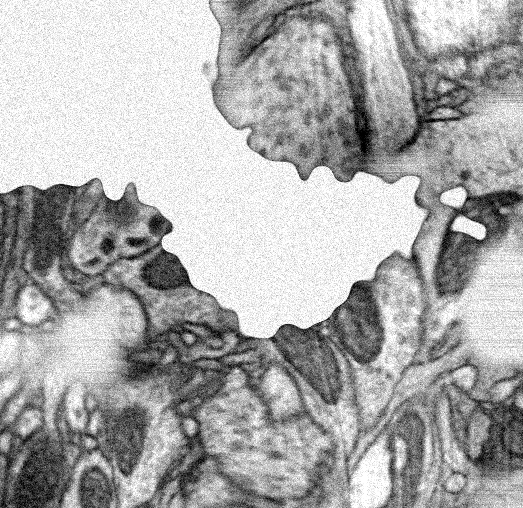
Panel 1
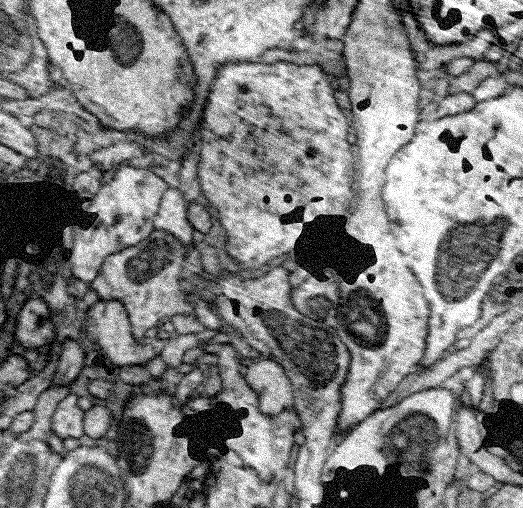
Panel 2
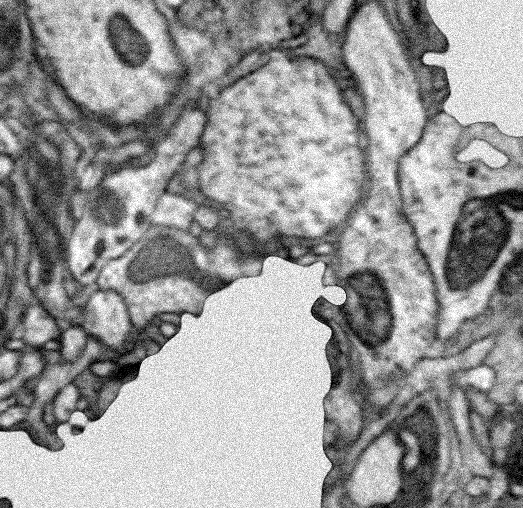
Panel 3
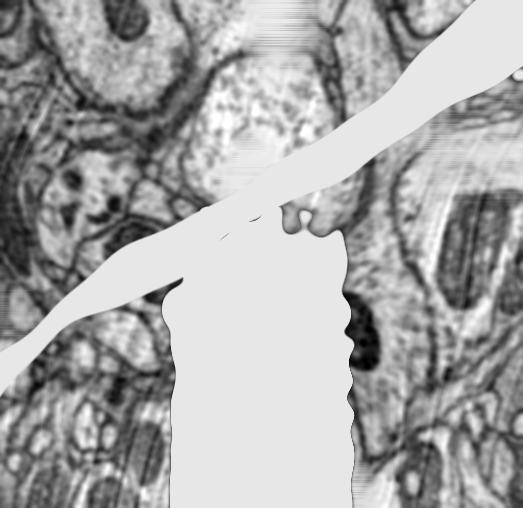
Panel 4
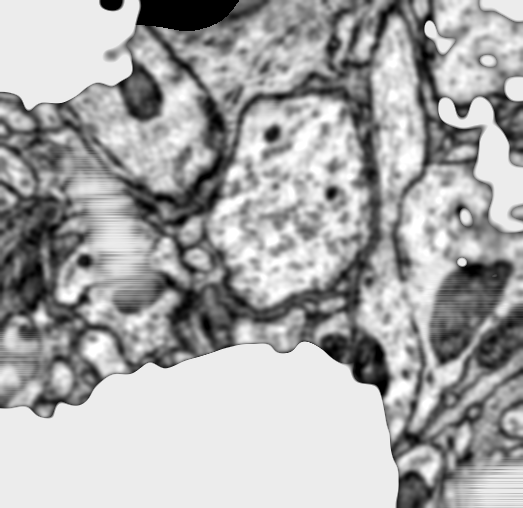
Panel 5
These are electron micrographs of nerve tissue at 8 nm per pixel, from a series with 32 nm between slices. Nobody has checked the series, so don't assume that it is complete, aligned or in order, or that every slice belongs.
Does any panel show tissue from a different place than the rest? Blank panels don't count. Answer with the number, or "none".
none

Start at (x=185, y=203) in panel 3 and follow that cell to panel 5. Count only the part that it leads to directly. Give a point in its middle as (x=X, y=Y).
(x=164, y=260)

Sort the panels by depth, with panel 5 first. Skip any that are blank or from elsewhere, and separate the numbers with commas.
5, 2, 4, 1, 3

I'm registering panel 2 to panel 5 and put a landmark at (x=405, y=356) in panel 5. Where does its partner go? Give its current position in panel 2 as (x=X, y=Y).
(x=405, y=305)

